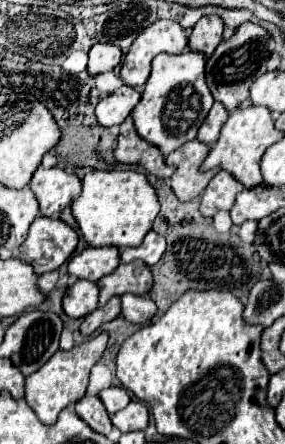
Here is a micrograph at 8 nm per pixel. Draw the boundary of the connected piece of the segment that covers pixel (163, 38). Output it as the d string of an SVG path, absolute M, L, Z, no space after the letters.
M158 20L138 34L130 52L124 56L120 78L124 84L142 88L150 76L150 62L160 52L180 54L188 48L188 34L176 20Z

